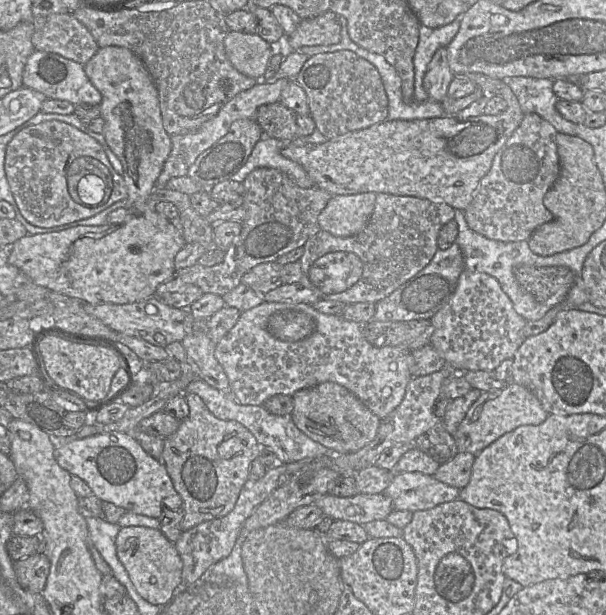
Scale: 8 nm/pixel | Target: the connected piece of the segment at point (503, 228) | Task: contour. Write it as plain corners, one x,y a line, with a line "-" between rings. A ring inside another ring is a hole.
538,114
524,115
521,124
496,153
473,200
463,210
470,229
492,240
527,241
536,228
553,220
543,198
560,174
556,134
557,130

